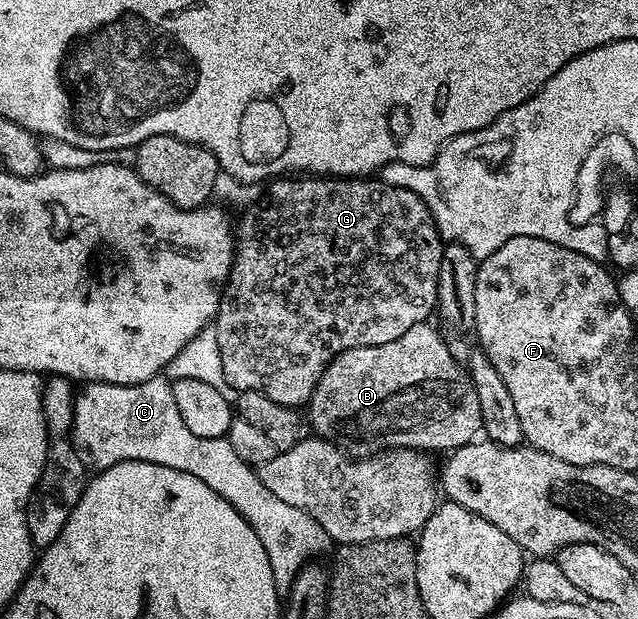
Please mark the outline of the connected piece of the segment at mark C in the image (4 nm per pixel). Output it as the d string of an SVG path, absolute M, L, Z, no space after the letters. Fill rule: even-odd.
M163 375L136 385L100 381L84 384L75 394L75 414L69 438L81 463L88 470L98 471L122 461L144 461L197 475L201 483L209 483L209 487L213 487L213 491L217 491L217 495L257 531L257 539L261 539L261 547L265 547L265 555L269 555L276 587L280 591L290 590L304 566L318 558L315 557L318 553L326 551L329 546L327 533L317 519L277 499L277 495L261 483L258 472L233 451L226 436L202 438L193 435L177 411L171 384Z

